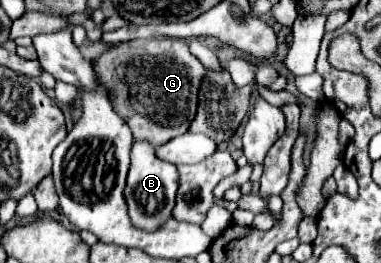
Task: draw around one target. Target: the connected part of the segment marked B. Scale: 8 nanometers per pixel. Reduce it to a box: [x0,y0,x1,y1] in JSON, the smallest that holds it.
[126,141,178,231]

